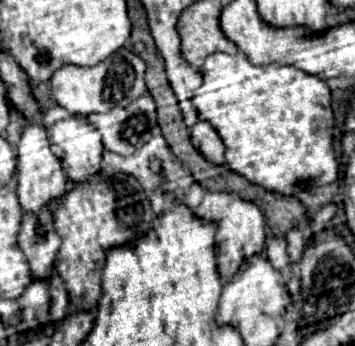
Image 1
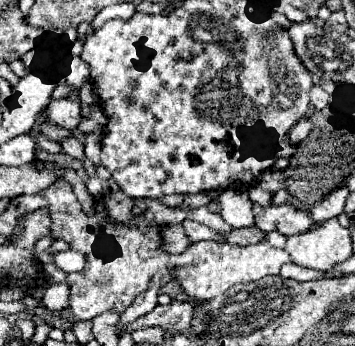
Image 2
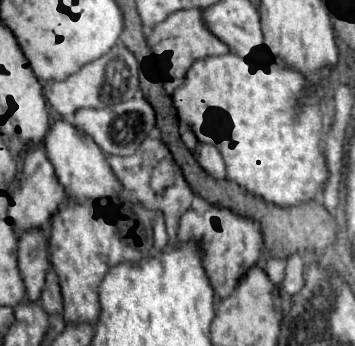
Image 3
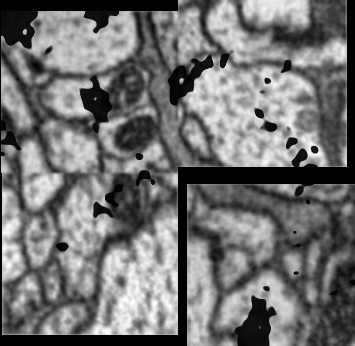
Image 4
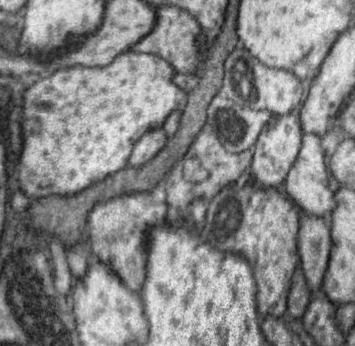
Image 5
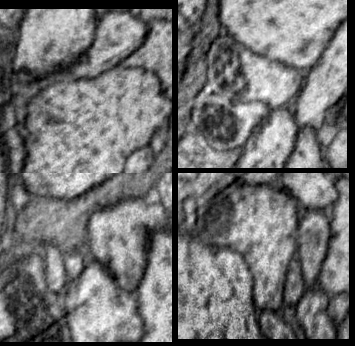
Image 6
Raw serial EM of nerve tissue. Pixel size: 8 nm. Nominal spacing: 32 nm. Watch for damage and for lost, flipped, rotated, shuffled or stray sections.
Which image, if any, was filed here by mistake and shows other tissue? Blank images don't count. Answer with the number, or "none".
2

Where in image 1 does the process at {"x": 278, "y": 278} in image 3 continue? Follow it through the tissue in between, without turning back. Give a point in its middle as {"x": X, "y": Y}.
{"x": 277, "y": 251}

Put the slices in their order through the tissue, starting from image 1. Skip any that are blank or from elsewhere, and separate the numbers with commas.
1, 4, 5, 6, 3

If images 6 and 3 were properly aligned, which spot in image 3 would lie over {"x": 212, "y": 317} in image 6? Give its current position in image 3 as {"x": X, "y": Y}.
{"x": 145, "y": 328}

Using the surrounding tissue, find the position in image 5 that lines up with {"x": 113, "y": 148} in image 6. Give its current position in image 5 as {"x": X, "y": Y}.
{"x": 122, "y": 135}

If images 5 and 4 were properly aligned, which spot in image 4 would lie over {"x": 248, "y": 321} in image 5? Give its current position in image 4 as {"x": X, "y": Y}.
{"x": 106, "y": 316}

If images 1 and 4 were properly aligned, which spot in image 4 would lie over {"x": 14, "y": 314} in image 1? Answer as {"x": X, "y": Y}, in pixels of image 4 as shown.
{"x": 7, "y": 295}

